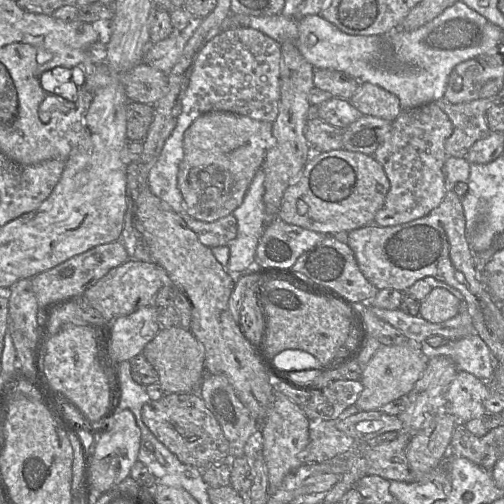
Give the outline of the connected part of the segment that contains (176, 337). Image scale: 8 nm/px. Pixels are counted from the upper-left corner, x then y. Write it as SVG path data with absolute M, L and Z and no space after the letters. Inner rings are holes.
M180 326L160 329L157 335L144 347L142 354L158 373L164 393L197 392L205 374L204 348L190 329Z

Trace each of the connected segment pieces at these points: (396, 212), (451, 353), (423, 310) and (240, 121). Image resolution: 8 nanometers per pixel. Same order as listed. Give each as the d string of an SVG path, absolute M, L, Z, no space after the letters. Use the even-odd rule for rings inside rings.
M436 102L403 110L392 122L391 130L372 155L383 167L390 189L374 224L388 227L405 224L428 215L439 206L447 192L443 166L447 159L446 140L453 125Z
M477 333L459 340L450 340L436 348L423 342L420 349L428 359L439 356L450 358L459 372L468 372L485 382L494 380L495 359L488 345Z
M434 288L420 302L420 317L431 323L442 323L457 316L463 308L463 302L451 292Z
M218 111L205 113L190 125L184 132L184 156L177 176L190 217L213 222L232 214L242 204L271 145L272 127L273 123L267 121Z

